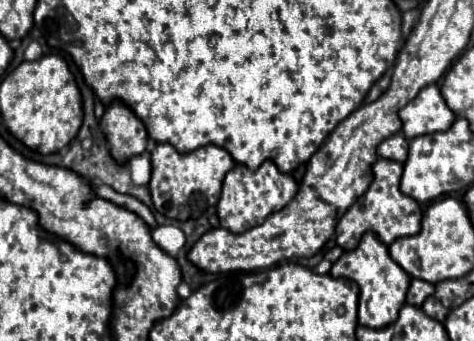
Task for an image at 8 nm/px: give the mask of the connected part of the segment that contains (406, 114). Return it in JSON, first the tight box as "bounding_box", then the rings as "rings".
{"bounding_box":[399,85,455,139],"rings":[[[437,85],[423,87],[419,95],[399,111],[399,117],[403,121],[401,131],[407,139],[447,131],[455,121],[455,113],[447,107]]]}

